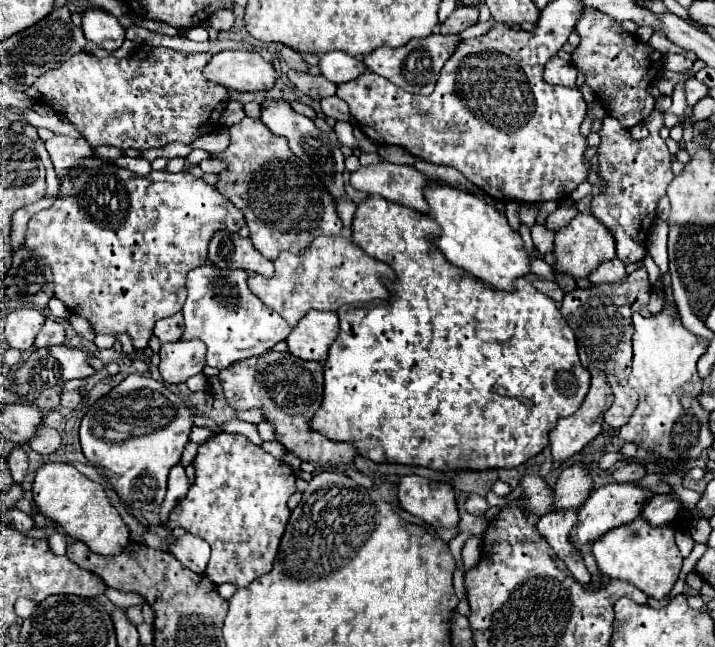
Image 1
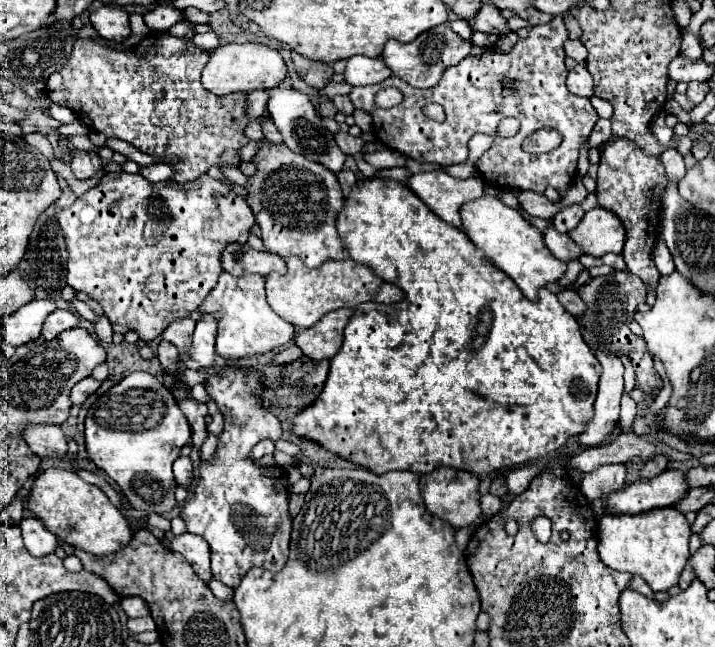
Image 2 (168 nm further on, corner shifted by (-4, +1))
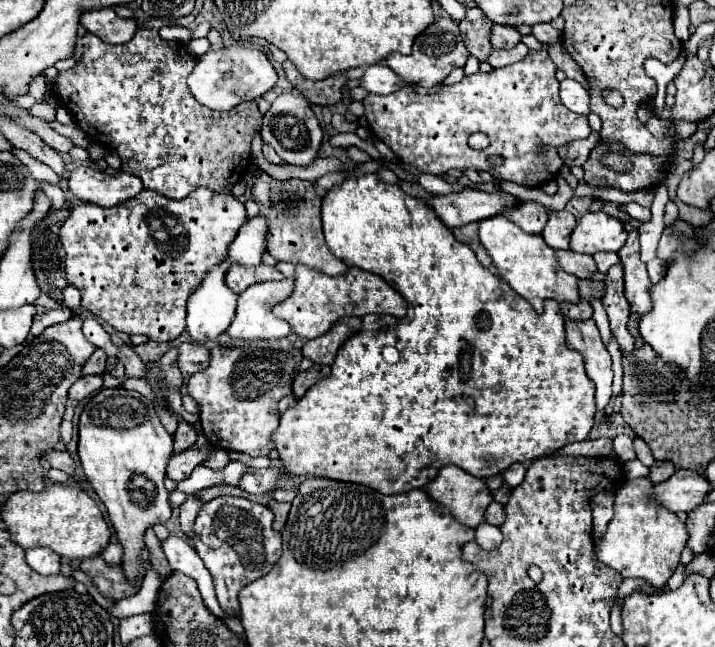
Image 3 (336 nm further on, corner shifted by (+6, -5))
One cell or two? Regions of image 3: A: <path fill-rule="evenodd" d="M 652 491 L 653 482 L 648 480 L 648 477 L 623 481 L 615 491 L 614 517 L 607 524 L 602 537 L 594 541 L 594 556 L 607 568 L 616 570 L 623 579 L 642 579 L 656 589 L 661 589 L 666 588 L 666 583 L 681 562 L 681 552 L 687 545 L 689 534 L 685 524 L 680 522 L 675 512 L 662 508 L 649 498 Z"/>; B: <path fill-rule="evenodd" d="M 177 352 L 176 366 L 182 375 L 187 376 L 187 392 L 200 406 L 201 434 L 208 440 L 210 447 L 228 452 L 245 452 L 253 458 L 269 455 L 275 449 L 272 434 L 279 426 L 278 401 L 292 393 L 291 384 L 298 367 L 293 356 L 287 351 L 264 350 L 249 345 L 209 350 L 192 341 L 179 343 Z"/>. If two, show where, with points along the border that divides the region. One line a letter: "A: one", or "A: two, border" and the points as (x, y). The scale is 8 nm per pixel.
A: one
B: two, border (211, 350), (207, 365), (187, 377)

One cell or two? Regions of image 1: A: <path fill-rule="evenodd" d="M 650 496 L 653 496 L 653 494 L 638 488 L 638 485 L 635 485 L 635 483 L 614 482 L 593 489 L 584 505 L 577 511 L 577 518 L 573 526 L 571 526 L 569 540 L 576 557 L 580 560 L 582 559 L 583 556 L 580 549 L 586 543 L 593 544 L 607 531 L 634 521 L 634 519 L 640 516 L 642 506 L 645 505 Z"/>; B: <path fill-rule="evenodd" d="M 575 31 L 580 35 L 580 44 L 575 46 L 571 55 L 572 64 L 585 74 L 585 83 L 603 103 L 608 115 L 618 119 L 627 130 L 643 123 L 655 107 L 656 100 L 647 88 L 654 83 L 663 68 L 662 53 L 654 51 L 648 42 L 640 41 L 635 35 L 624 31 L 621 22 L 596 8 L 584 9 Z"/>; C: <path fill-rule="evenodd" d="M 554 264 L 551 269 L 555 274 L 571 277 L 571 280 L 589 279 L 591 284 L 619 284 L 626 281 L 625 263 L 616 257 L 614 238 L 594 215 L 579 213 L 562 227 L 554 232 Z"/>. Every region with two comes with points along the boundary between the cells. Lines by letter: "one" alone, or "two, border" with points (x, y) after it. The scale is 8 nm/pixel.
A: one
B: one
C: two, border (615, 257), (602, 262), (588, 277)

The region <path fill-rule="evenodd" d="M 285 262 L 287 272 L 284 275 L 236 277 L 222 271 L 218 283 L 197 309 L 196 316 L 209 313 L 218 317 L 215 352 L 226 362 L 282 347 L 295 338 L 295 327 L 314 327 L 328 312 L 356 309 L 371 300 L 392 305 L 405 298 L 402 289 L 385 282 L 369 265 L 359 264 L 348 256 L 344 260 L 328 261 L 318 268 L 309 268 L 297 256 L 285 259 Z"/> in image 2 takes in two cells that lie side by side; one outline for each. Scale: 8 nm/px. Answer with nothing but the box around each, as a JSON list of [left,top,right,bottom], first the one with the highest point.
[[265,256,405,328],[196,271,295,362]]

